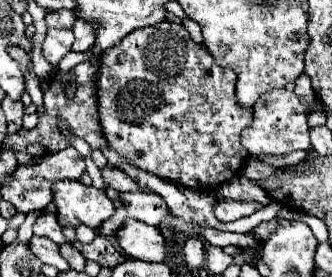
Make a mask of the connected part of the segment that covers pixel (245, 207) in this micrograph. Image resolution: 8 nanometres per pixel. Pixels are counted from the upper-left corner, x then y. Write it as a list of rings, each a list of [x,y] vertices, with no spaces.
[[[220,198],[214,204],[214,214],[220,222],[232,222],[244,216],[254,214],[256,210],[260,210],[262,206],[258,202],[236,202],[236,200],[228,200],[228,198]]]

